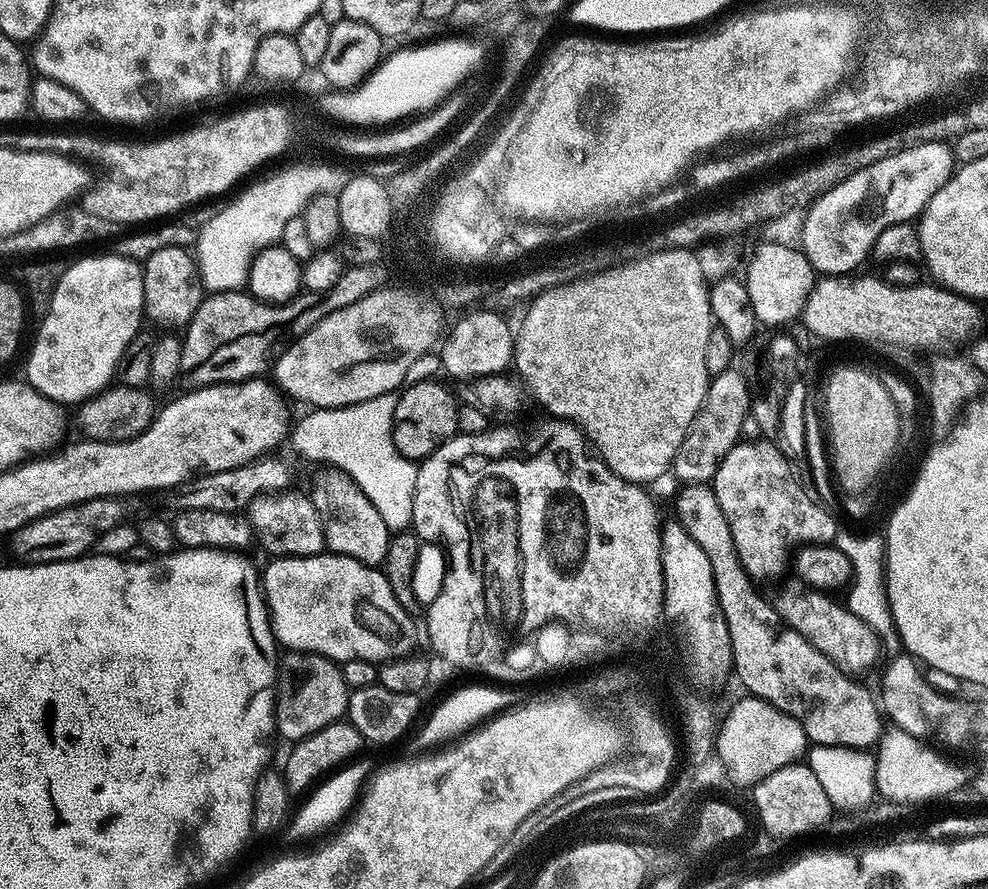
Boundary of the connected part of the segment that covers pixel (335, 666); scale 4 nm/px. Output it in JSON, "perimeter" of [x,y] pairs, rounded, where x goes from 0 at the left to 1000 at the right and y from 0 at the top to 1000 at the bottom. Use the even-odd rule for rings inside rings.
{"perimeter":[[[320,733],[286,735],[277,756],[277,819],[290,835],[308,832],[330,817],[347,811],[354,775],[346,763],[344,747]]]}

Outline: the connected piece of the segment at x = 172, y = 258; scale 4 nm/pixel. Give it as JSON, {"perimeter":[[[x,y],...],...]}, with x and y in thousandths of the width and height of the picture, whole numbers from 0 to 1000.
{"perimeter":[[[170,276],[159,281],[144,297],[144,322],[146,323],[146,354],[162,364],[189,366],[209,334],[209,325],[202,316],[202,300],[191,280]]]}

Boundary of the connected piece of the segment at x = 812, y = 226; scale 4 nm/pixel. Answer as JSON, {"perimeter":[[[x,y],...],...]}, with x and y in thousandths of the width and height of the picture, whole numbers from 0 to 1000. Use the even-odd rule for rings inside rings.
{"perimeter":[[[939,160],[901,173],[884,186],[860,196],[838,217],[832,218],[813,240],[809,278],[827,307],[853,310],[866,301],[887,278],[889,263],[897,254],[926,249],[935,234],[957,209],[966,192],[964,168],[959,161]]]}

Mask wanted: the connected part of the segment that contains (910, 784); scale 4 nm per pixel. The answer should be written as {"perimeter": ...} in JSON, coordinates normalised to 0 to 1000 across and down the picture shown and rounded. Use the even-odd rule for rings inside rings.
{"perimeter":[[[896,822],[885,846],[887,891],[896,901],[906,902],[911,907],[931,904],[934,900],[947,900],[950,895],[960,898],[964,890],[978,882],[978,873],[976,875],[976,868],[970,861],[963,859],[957,852],[950,850],[946,844],[948,845],[942,836],[925,830],[916,823]]]}

